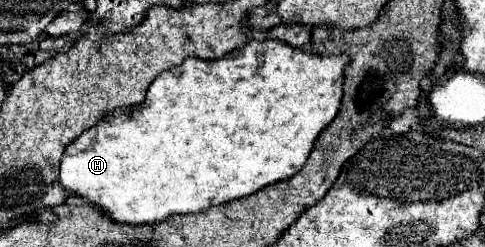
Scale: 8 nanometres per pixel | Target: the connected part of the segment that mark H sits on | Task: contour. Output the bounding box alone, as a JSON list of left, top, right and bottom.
[60,39,348,225]

